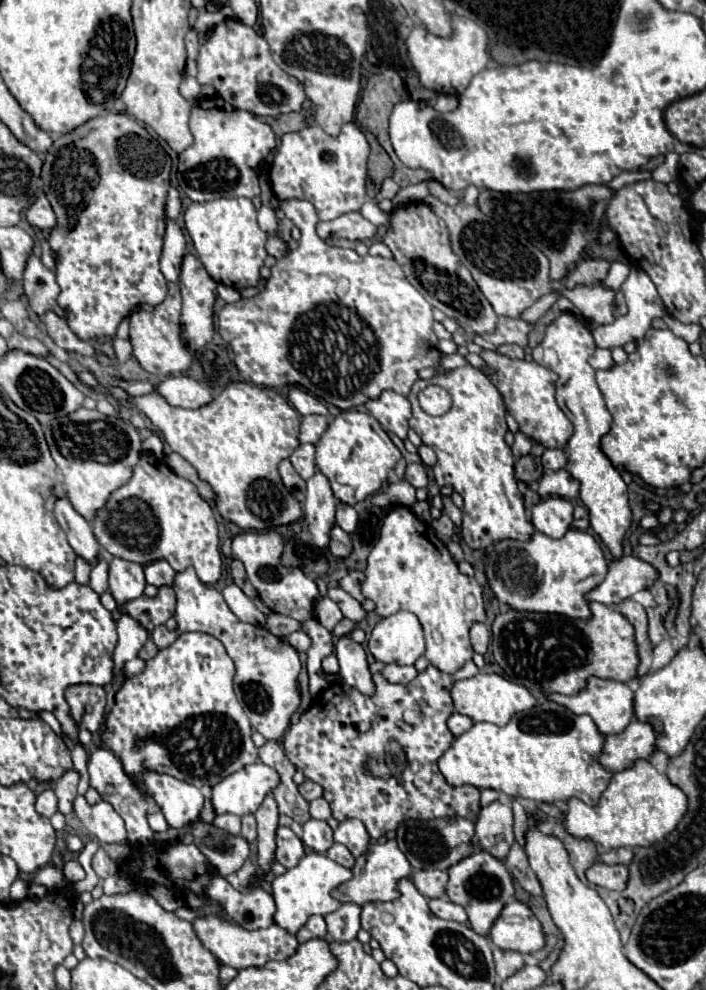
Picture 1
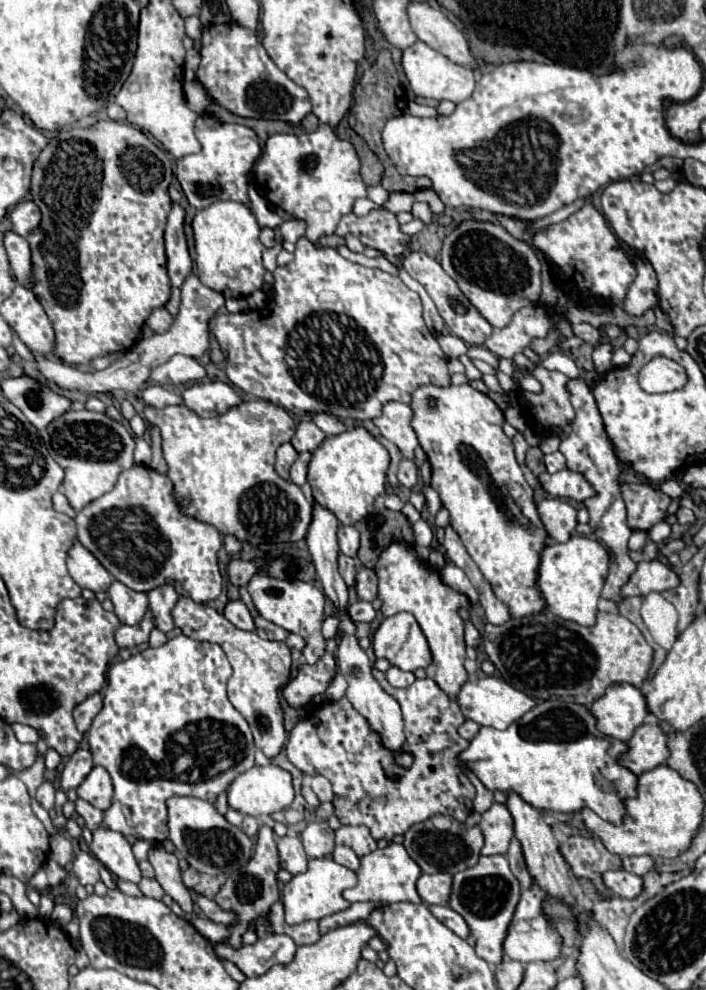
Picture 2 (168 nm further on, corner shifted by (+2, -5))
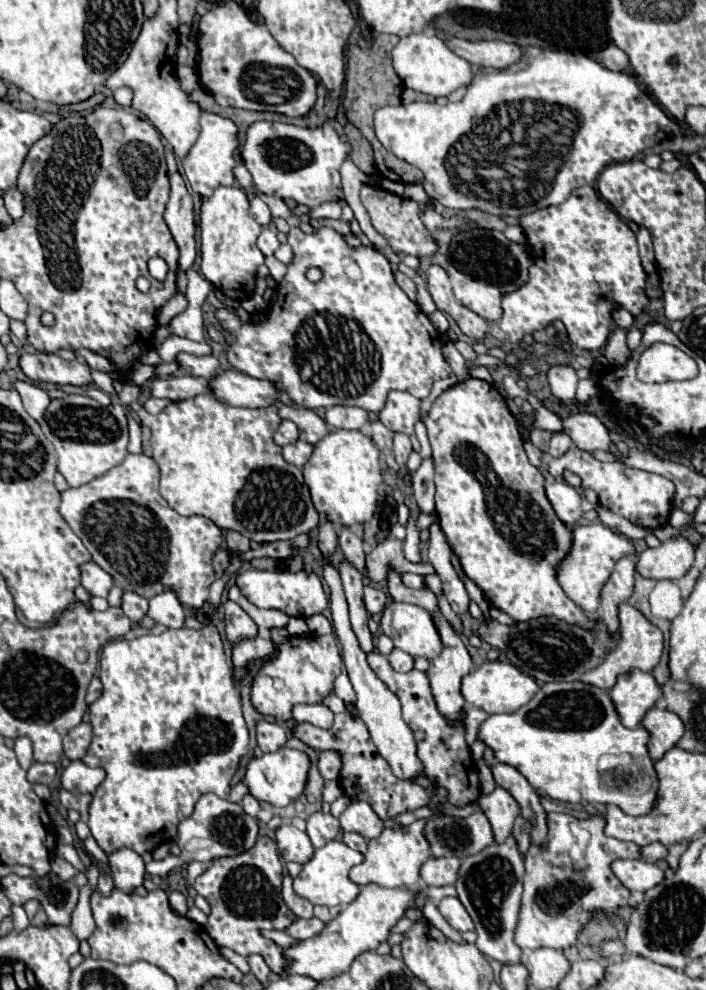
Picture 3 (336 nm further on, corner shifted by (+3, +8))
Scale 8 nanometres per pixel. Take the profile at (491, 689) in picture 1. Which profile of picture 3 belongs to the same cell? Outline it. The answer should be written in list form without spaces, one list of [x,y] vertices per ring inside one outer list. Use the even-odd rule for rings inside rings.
[[[501,660],[485,662],[483,666],[475,668],[471,674],[467,674],[463,678],[463,686],[461,686],[463,698],[469,704],[485,710],[487,714],[499,714],[499,712],[513,714],[513,712],[517,712],[517,708],[525,706],[535,696],[537,690],[539,690],[539,686],[531,676],[525,676],[517,666],[513,666],[509,662],[501,662]]]

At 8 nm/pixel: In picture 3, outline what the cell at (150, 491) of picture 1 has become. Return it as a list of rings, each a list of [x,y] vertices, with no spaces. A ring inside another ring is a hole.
[[[127,454],[127,458],[117,466],[117,468],[113,468],[111,472],[107,472],[105,476],[101,476],[101,478],[97,478],[97,480],[93,480],[93,482],[89,482],[89,484],[85,484],[85,486],[79,486],[79,488],[67,488],[63,494],[61,494],[61,504],[59,504],[59,512],[61,512],[61,516],[63,516],[63,520],[69,524],[69,528],[81,538],[81,542],[85,544],[85,548],[89,550],[89,554],[93,556],[93,562],[95,564],[99,564],[107,574],[111,574],[111,578],[115,580],[115,584],[123,590],[123,592],[137,592],[139,596],[145,596],[147,600],[149,598],[153,598],[153,596],[157,596],[157,594],[161,594],[161,592],[165,592],[165,590],[173,590],[175,592],[175,596],[177,596],[177,600],[181,600],[181,604],[183,606],[187,606],[187,608],[191,608],[191,610],[201,610],[203,606],[205,606],[205,602],[207,602],[207,598],[209,598],[209,586],[211,586],[211,582],[215,580],[215,572],[213,572],[213,568],[211,568],[211,558],[213,558],[213,554],[217,552],[217,548],[221,546],[221,542],[223,542],[223,532],[209,520],[209,518],[205,518],[205,516],[191,516],[191,518],[187,518],[187,516],[181,516],[181,514],[177,514],[173,508],[169,508],[169,504],[161,498],[161,494],[159,494],[159,468],[157,468],[157,464],[155,464],[155,460],[153,458],[147,458],[147,456],[143,456],[143,454]],[[115,500],[129,500],[129,502],[133,502],[135,506],[141,506],[141,510],[145,510],[145,512],[135,512],[135,506],[127,506],[127,512],[117,504],[117,508],[115,508]],[[117,512],[121,512],[121,516],[123,518],[129,518],[129,514],[135,518],[135,516],[141,516],[141,514],[147,514],[147,522],[141,526],[143,530],[137,530],[137,526],[135,528],[131,528],[129,524],[115,524],[113,526],[113,522],[115,522],[115,516],[119,518],[119,514]]]

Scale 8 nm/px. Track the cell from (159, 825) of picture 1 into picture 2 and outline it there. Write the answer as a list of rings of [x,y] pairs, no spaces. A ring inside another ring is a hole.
[[[137,840],[132,846],[132,851],[136,860],[138,862],[147,860],[148,851],[151,849],[153,845],[154,845],[153,841]]]

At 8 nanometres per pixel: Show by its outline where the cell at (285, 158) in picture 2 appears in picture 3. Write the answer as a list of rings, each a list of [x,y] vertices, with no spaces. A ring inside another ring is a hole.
[[[255,122],[247,128],[241,160],[253,178],[257,196],[267,194],[281,200],[293,198],[297,204],[315,208],[323,202],[343,200],[339,168],[347,152],[349,144],[337,136],[329,122],[315,130],[283,122]]]

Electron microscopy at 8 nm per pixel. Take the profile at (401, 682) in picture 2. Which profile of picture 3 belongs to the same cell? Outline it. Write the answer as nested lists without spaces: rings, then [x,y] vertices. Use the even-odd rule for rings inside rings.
[[[395,648],[395,650],[389,654],[389,662],[391,662],[391,666],[393,666],[397,672],[409,672],[409,670],[413,670],[415,658],[409,656],[407,652]]]

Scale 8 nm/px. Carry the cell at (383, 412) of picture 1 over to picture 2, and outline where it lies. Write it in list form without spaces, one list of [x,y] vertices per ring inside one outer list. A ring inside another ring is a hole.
[[[388,401],[382,409],[382,415],[374,419],[374,425],[380,429],[380,433],[388,441],[396,443],[406,459],[414,459],[414,449],[418,445],[418,439],[410,427],[410,419],[410,405],[398,401]]]

